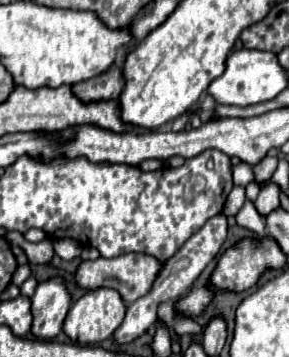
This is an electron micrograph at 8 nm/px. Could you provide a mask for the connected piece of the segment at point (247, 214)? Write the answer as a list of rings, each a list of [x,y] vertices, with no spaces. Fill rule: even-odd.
[[[245,201],[245,205],[241,207],[241,211],[235,215],[235,219],[237,219],[237,225],[239,225],[239,227],[251,229],[257,237],[263,239],[263,237],[267,235],[265,223],[263,223],[261,215],[257,213],[257,209],[255,209],[255,205],[253,205],[251,201]]]

